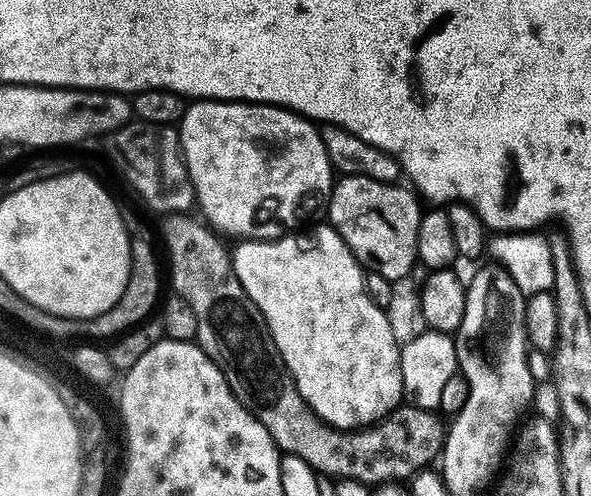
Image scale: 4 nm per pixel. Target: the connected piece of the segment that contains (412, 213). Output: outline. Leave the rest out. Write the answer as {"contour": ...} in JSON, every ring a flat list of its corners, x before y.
{"contour":[[342,175,335,180,334,188,330,191,328,224,331,229,336,230,340,239,344,239,344,243,352,251,359,265,365,267,369,272,379,273,384,275,384,279,395,282,402,277,411,276,415,272,414,265,416,266,418,261,416,235,420,229,420,219,424,209,423,206,418,206,417,200,419,201,419,198,405,184]]}

